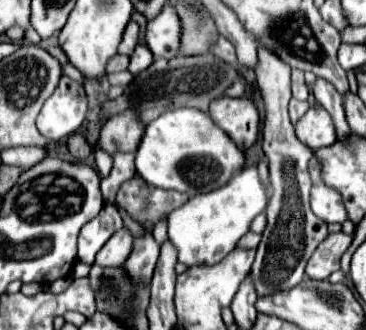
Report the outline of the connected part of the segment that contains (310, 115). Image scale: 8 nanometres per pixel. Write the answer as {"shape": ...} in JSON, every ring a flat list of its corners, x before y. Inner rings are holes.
{"shape":[[322,106,310,108,296,124,296,136,300,142,310,146,310,150,320,150,336,142,336,130,330,114]]}

